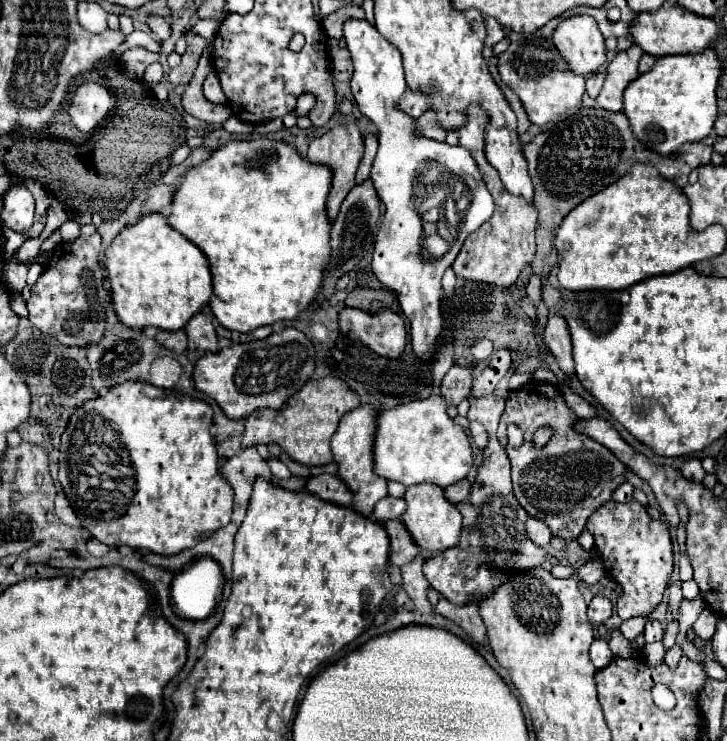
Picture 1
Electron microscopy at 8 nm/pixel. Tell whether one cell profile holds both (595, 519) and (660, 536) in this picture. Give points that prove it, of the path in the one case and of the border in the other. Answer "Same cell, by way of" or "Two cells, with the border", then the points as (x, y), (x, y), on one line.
Same cell, by way of (655, 549), (661, 537)

